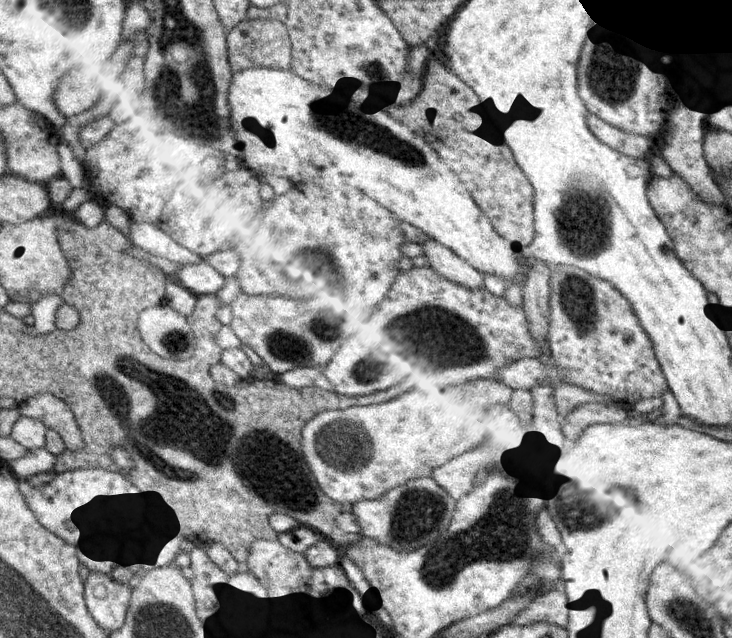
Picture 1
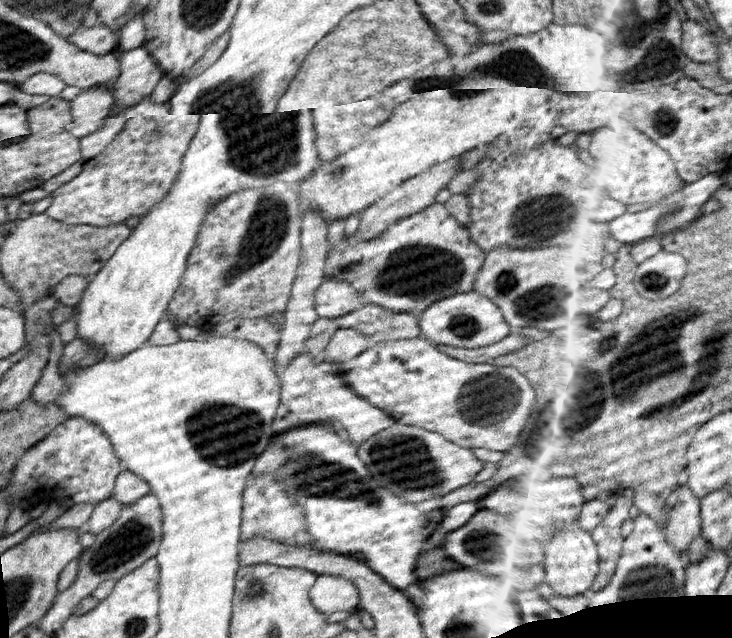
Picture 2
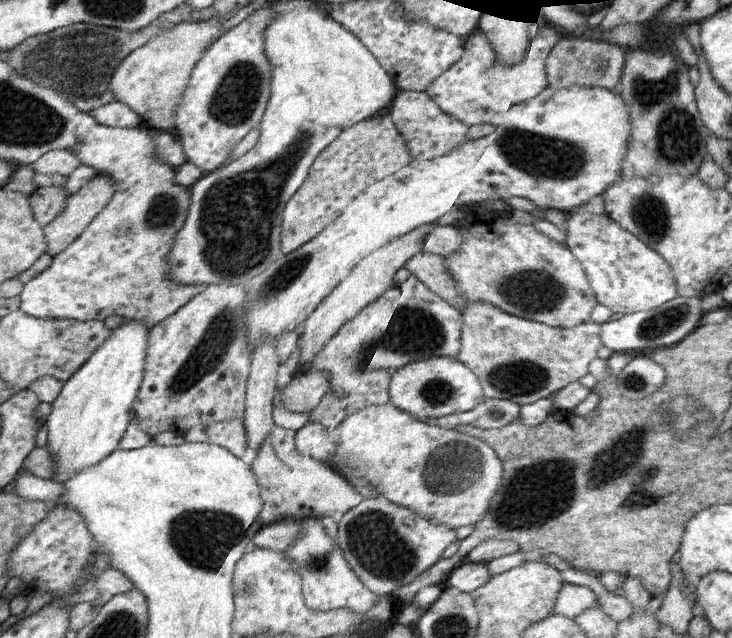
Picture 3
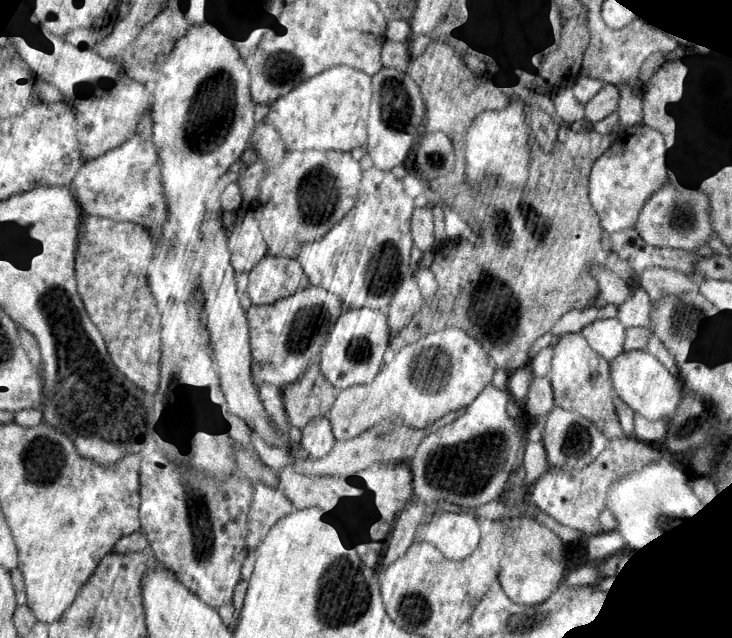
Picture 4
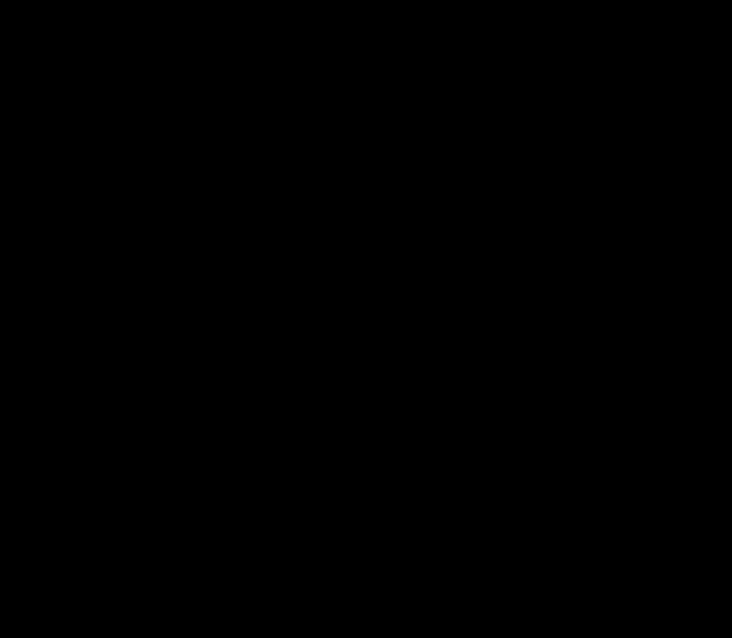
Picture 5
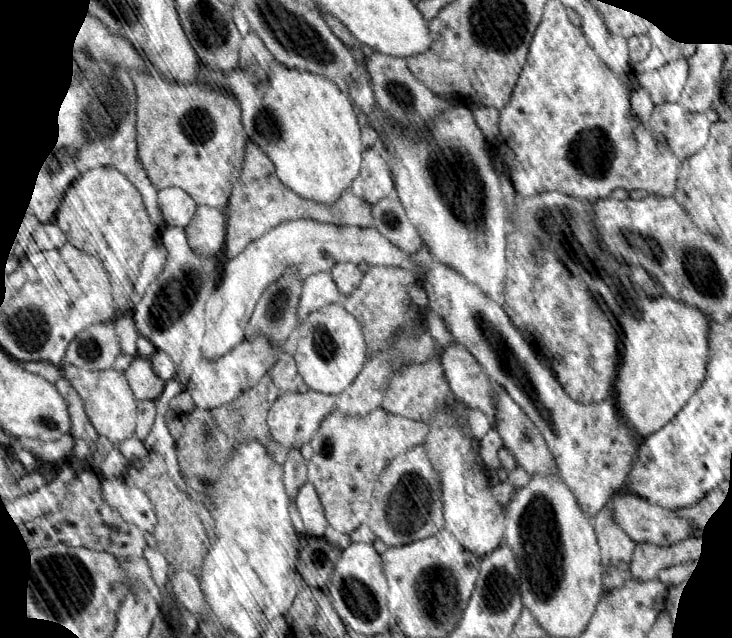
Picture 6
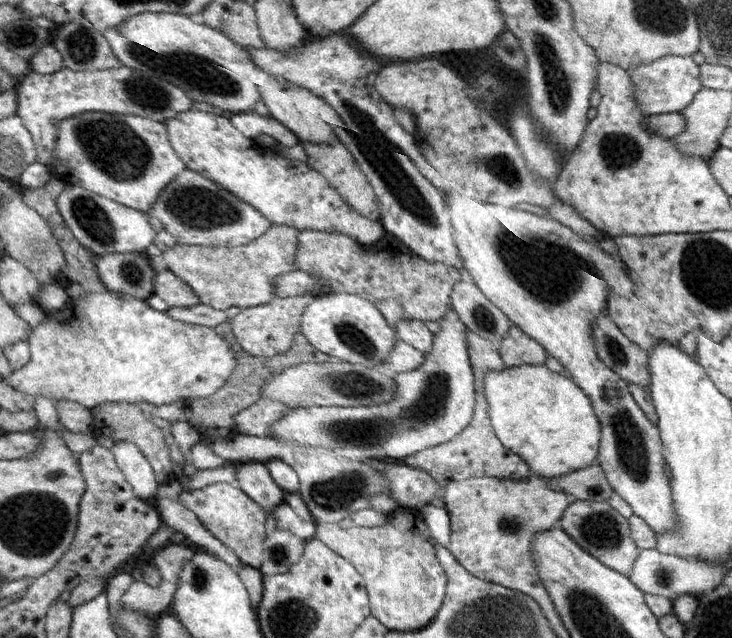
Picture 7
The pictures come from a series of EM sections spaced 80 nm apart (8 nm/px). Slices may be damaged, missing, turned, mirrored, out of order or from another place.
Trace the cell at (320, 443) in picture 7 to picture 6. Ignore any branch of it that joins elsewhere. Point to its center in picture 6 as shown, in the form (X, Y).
(304, 247)

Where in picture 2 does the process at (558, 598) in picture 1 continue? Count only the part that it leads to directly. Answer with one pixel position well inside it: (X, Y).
(395, 616)

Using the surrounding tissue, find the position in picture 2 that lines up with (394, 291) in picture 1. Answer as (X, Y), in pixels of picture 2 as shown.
(456, 230)

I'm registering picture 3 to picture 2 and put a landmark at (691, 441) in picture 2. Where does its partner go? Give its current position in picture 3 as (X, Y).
(677, 534)

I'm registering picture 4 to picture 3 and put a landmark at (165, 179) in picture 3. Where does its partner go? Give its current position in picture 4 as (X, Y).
(15, 441)

